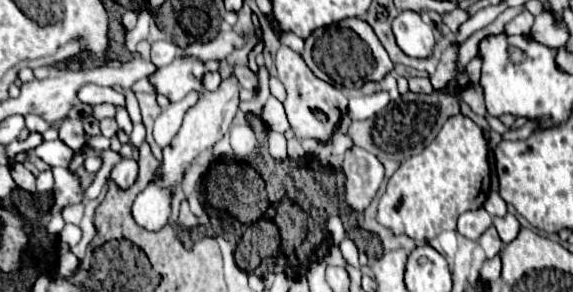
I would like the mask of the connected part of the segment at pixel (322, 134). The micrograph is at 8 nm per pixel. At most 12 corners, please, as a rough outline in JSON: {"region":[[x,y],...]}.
{"region":[[287,46],[275,54],[297,138],[327,142],[347,98]]}

